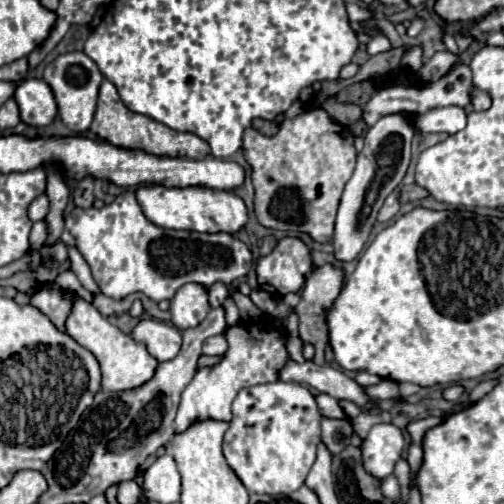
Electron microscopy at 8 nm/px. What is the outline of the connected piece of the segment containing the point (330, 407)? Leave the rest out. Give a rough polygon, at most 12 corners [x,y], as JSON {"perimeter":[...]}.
{"perimeter":[[318,394],[318,410],[324,418],[346,418],[338,400]]}

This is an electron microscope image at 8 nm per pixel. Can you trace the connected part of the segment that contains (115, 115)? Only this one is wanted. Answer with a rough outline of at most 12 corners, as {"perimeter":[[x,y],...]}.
{"perimeter":[[100,86],[90,132],[156,156],[206,158],[210,146],[130,112]]}

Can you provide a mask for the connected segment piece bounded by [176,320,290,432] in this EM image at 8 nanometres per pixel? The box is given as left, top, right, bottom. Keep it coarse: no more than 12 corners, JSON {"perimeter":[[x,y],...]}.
{"perimeter":[[270,320],[226,328],[228,350],[182,392],[176,432],[232,420],[242,388],[290,360]]}

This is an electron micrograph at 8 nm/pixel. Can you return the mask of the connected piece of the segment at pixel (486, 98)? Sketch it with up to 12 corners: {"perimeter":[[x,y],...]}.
{"perimeter":[[474,90],[472,106],[478,112],[490,108],[490,94]]}

